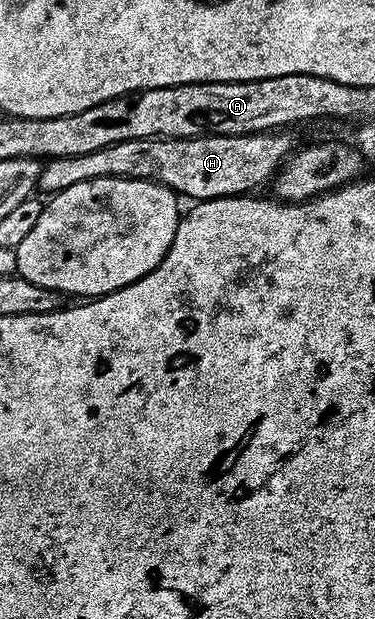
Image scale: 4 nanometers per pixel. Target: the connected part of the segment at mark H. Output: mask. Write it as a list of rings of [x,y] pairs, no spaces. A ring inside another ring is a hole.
[[[286,131],[244,135],[205,133],[203,137],[141,137],[117,141],[88,155],[49,158],[40,171],[38,185],[50,190],[55,186],[67,189],[72,183],[84,183],[88,179],[127,177],[160,183],[183,198],[191,197],[189,200],[194,203],[241,197],[261,190],[258,188],[281,169],[292,152],[288,134]]]

